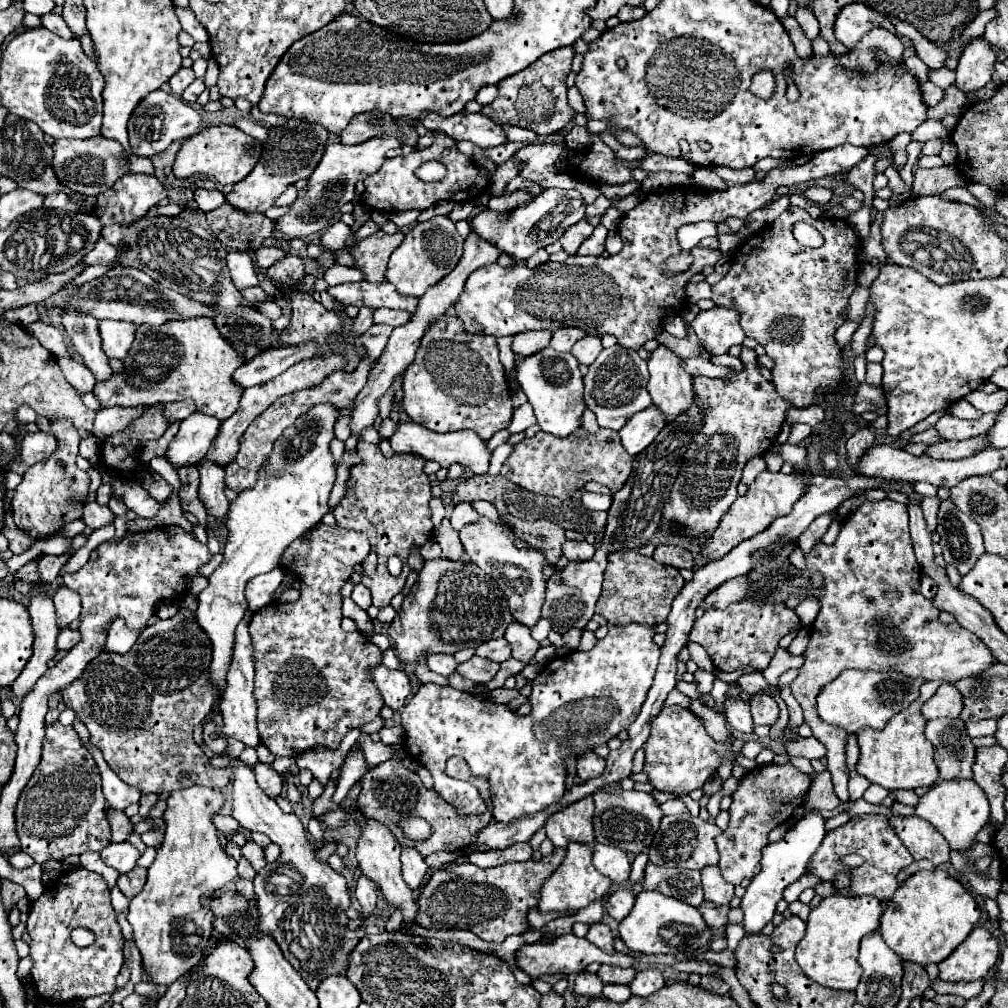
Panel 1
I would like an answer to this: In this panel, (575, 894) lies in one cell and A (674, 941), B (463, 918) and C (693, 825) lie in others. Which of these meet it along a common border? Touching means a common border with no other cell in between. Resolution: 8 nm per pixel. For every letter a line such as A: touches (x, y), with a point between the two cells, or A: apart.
A: apart
B: touches (549, 876)
C: apart

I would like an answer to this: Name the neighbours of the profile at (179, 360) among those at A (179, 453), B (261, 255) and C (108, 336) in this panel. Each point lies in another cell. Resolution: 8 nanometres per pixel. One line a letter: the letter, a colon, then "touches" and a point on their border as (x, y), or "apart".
A: touches (210, 415)
B: apart
C: touches (131, 344)

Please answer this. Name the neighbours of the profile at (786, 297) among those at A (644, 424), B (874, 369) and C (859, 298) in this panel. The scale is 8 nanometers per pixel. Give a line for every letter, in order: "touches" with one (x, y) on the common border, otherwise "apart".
A: apart
B: apart
C: touches (848, 303)

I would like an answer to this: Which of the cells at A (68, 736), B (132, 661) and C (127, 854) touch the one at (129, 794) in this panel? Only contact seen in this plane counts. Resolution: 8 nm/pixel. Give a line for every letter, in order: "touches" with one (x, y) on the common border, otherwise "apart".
A: touches (101, 782)
B: touches (116, 773)
C: apart

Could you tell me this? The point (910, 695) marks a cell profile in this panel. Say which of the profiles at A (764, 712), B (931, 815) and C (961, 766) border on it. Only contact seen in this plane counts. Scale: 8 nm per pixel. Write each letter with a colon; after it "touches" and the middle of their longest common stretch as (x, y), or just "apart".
A: apart
B: apart
C: apart

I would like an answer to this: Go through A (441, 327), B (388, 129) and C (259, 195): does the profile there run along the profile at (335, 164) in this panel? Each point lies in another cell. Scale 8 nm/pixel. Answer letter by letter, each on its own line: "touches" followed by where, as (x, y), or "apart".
A: apart
B: touches (373, 138)
C: touches (318, 161)

